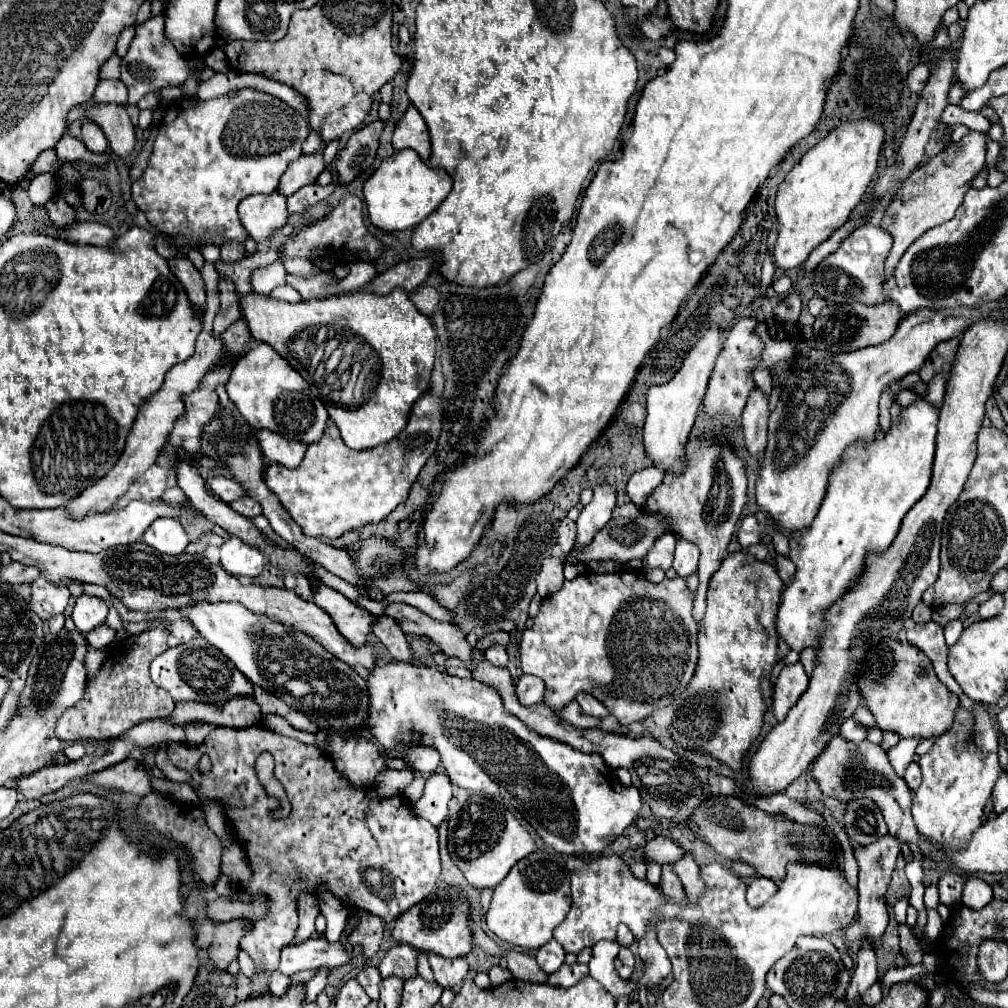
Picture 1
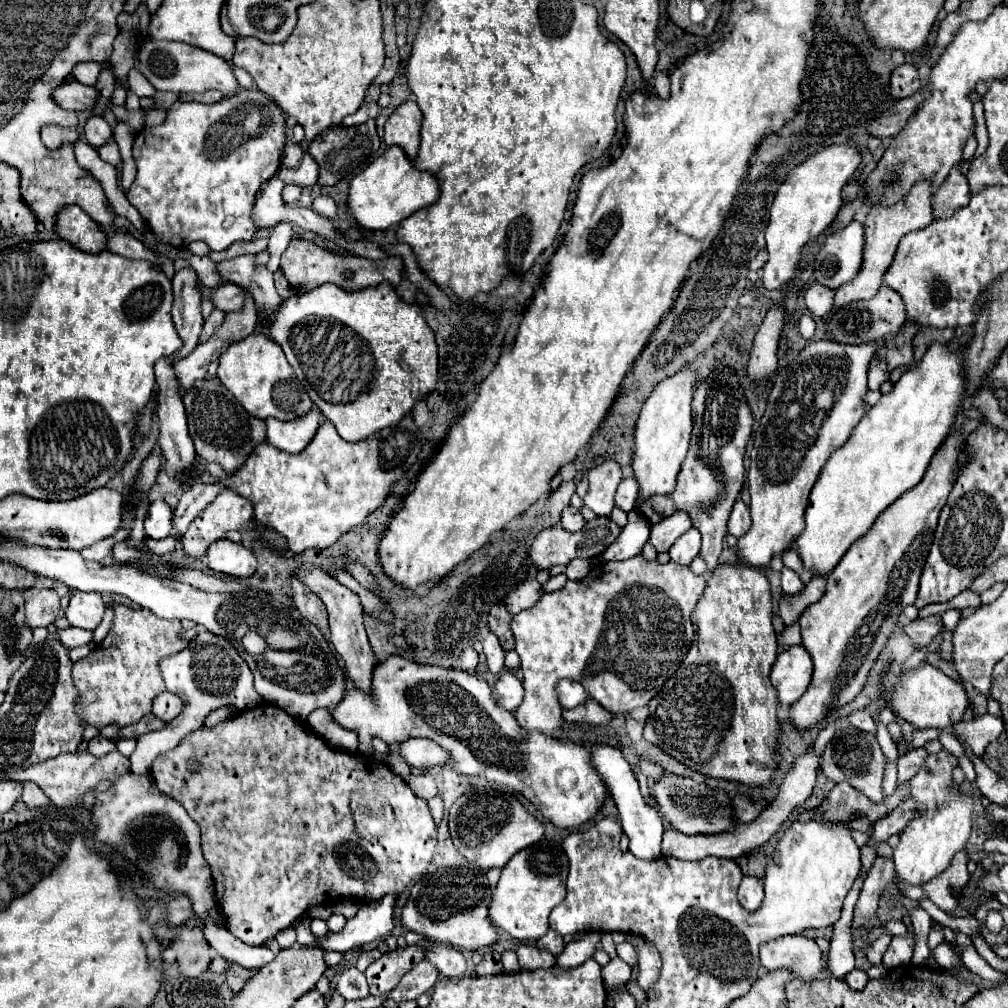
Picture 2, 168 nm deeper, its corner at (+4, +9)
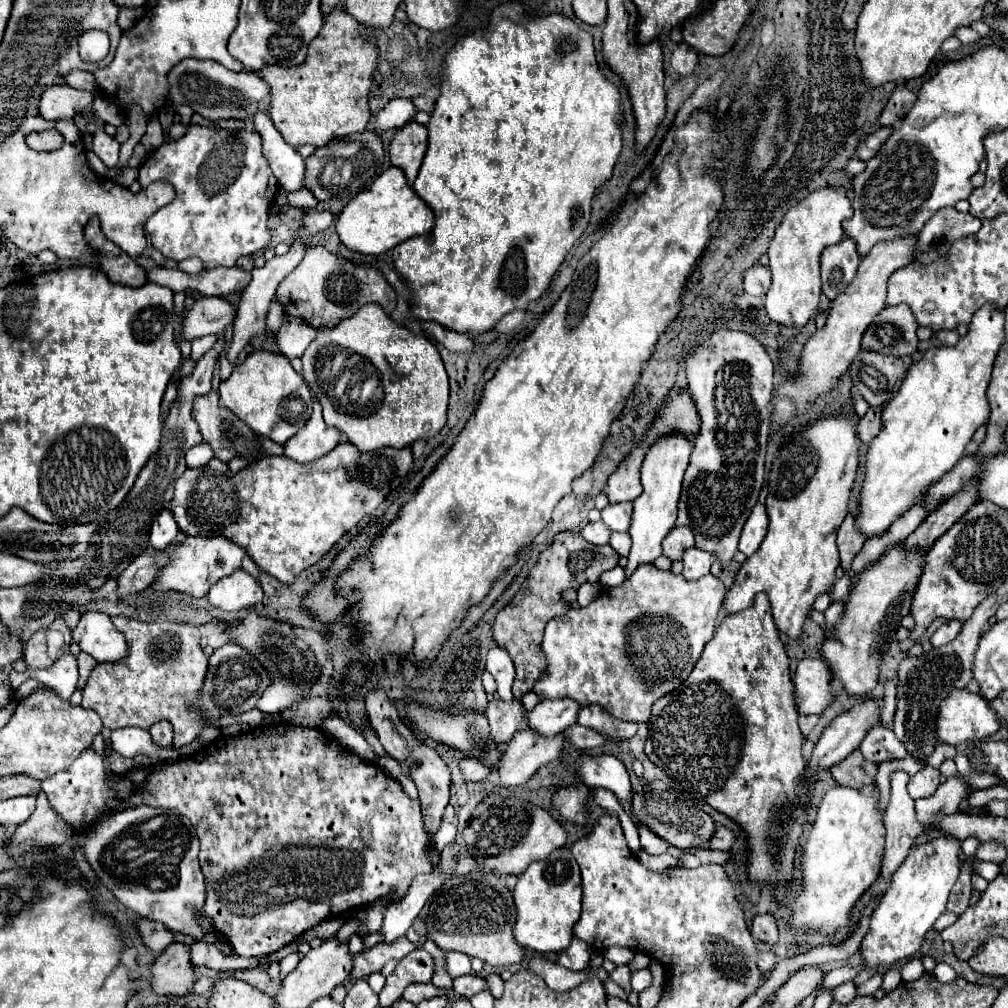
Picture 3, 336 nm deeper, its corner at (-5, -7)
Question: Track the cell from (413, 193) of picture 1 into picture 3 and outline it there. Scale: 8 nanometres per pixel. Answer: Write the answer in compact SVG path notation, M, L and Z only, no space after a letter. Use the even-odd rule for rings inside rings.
M391 166L367 190L359 192L343 208L335 228L341 242L349 250L361 252L365 256L379 256L413 236L431 232L433 224L435 224L433 210L413 192L413 188L407 184L403 170Z

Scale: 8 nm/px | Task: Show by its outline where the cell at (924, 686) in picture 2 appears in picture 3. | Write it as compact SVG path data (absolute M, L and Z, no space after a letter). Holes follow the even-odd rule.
M953 690L939 706L937 722L935 722L935 734L937 740L951 746L963 746L969 742L985 740L987 736L995 734L999 730L999 720L995 712L989 708L989 702L981 694L971 694L967 690Z

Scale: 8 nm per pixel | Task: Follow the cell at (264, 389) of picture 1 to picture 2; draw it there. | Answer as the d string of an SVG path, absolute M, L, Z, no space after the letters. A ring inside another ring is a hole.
M256 332L240 342L234 342L218 358L218 378L234 394L234 398L260 420L294 420L312 408L312 400L298 382L282 348L266 334Z

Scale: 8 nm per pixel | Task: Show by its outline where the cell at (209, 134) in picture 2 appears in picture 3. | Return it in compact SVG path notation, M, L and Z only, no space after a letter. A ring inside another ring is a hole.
M191 124L179 140L167 140L157 150L153 150L147 160L139 166L139 184L147 188L155 180L167 180L175 186L175 200L159 208L145 224L145 230L151 236L151 244L165 256L177 262L185 258L201 258L203 268L235 266L241 256L251 256L259 250L269 248L271 230L267 228L269 210L277 196L277 178L273 176L269 162L263 156L263 144L259 132L247 126L239 132L207 128Z

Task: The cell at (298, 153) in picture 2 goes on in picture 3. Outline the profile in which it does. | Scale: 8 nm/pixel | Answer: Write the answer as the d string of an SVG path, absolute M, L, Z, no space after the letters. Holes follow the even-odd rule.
M259 110L255 114L255 130L263 138L263 152L271 164L273 174L279 180L279 186L287 192L295 192L305 188L305 160L301 154L285 142L285 138L277 132L273 120Z

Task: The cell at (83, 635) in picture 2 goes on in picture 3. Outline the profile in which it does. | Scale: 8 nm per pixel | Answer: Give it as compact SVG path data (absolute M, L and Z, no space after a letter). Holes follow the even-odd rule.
M67 652L55 664L51 664L47 668L35 668L35 670L25 672L12 670L10 674L11 688L17 689L28 678L35 678L37 682L41 682L41 684L53 688L57 694L61 694L61 698L69 700L69 696L75 692L77 678L79 678L77 658L71 652Z

